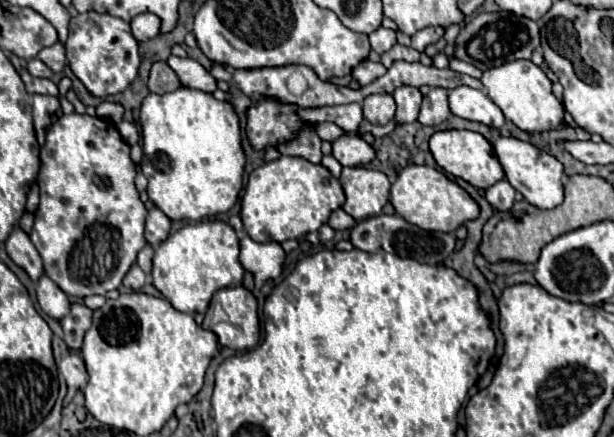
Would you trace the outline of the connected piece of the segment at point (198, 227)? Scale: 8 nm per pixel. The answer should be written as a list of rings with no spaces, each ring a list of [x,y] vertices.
[[[206,220],[188,224],[168,236],[154,252],[152,284],[162,296],[180,312],[204,314],[212,294],[226,286],[240,286],[244,268],[238,262],[240,244],[230,224],[220,220]]]

